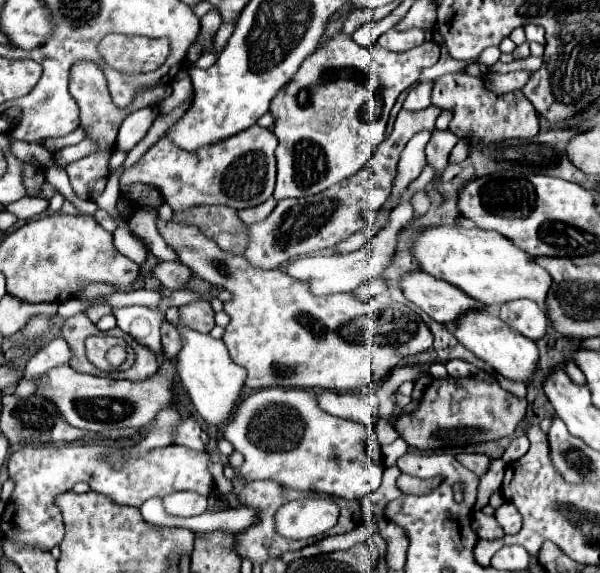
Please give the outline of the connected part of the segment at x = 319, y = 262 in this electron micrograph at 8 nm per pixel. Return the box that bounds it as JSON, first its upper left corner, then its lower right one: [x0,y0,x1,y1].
[286,203,412,297]

